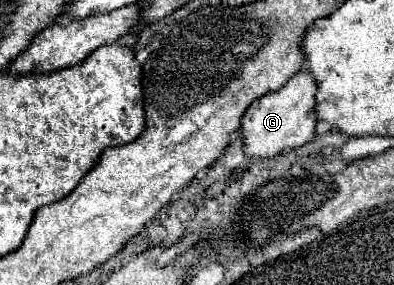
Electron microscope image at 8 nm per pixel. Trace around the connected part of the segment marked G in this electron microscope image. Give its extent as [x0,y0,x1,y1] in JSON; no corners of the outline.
[241,70,317,158]

